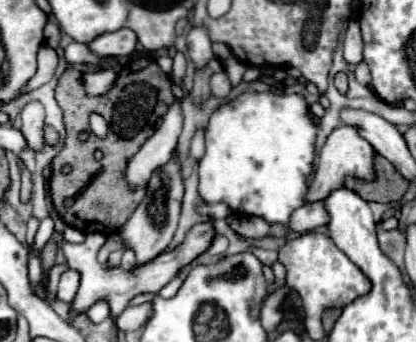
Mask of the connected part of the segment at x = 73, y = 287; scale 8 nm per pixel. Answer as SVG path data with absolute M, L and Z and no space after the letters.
M67 269L61 275L57 299L61 299L61 301L73 301L75 295L77 295L77 289L79 289L79 273L75 269Z

